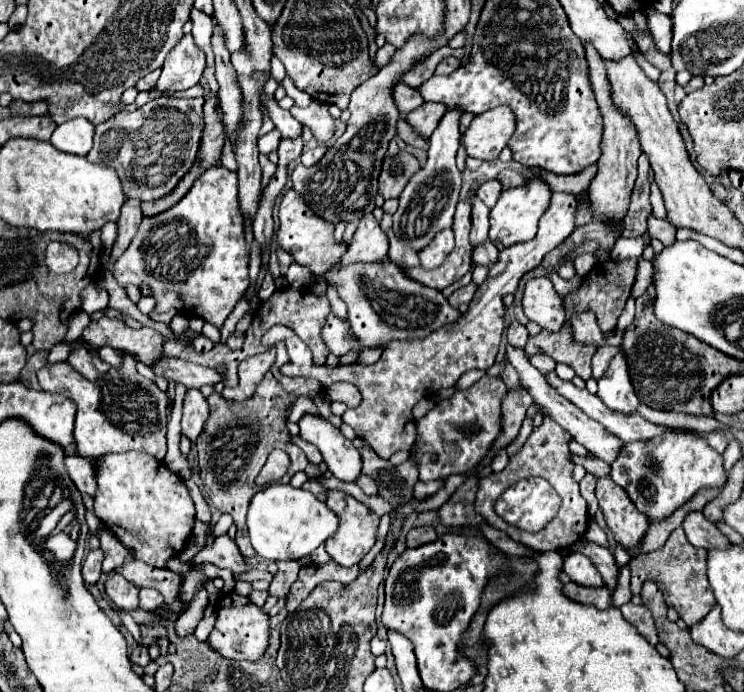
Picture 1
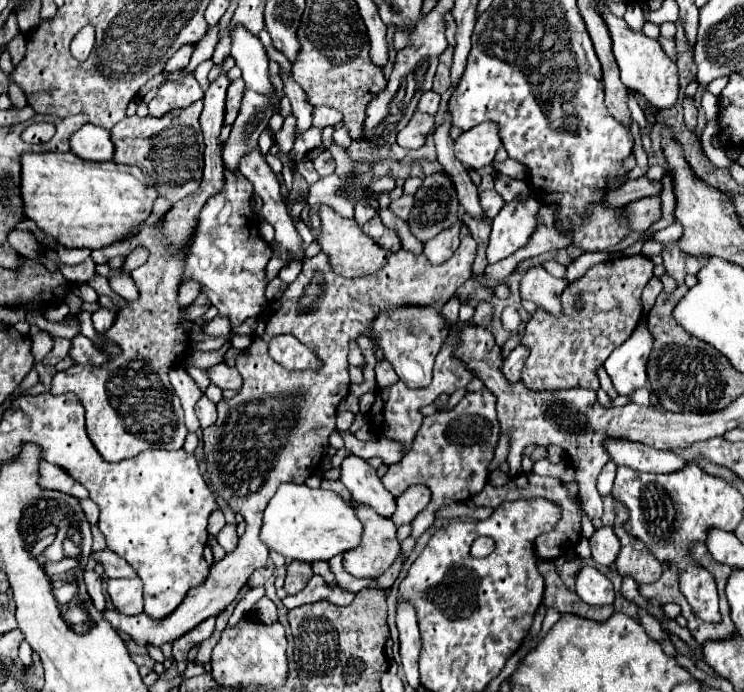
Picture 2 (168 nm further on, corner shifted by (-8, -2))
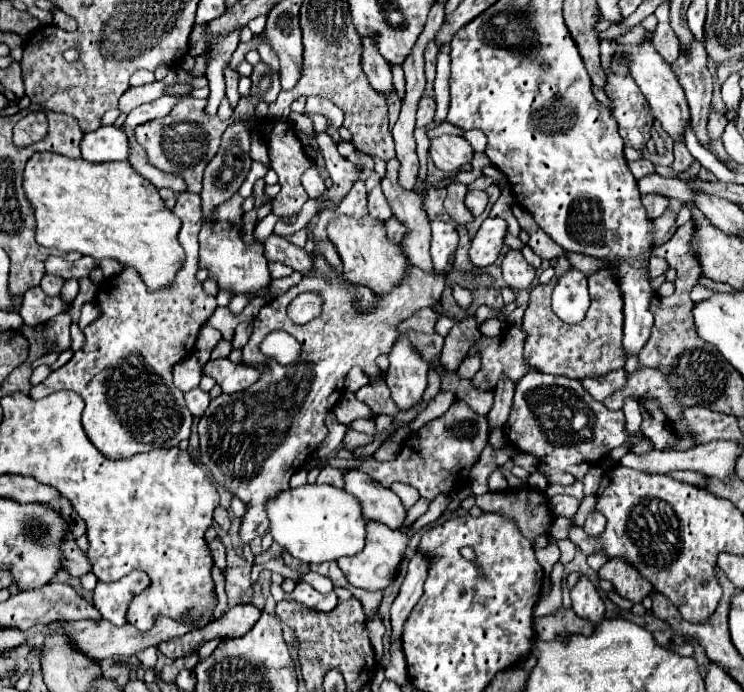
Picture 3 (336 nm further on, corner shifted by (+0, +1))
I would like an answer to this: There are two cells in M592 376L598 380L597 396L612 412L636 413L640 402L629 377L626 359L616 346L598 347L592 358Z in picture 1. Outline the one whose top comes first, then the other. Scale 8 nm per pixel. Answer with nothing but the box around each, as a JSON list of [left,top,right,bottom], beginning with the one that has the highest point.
[[592,346,618,380],[597,350,640,413]]

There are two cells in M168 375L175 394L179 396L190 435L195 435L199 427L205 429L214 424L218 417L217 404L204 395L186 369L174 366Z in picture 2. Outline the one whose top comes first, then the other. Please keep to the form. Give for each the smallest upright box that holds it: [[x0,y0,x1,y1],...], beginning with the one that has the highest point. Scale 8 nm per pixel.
[[168,366,204,436],[194,394,218,429]]

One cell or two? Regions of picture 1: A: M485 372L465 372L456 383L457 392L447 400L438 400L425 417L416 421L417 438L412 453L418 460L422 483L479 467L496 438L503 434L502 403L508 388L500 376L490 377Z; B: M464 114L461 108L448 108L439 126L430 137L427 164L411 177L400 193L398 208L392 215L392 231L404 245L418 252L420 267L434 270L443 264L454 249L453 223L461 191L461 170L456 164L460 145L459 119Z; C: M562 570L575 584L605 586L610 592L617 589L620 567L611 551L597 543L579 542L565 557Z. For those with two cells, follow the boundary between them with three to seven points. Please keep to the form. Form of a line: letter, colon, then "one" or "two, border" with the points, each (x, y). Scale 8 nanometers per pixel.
A: two, border (485, 375), (466, 388), (457, 390)
B: two, border (451, 228), (443, 228), (418, 252)
C: two, border (571, 550), (582, 553), (591, 561), (598, 570), (604, 585)

